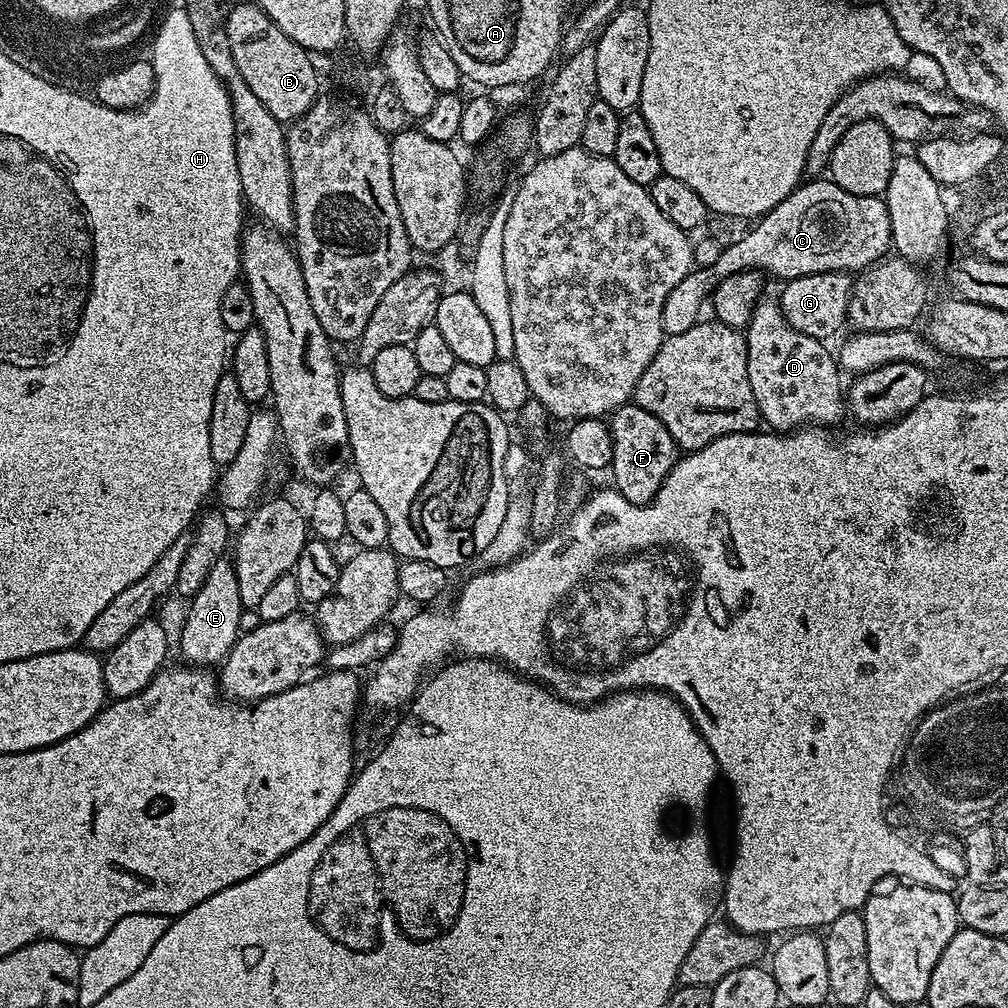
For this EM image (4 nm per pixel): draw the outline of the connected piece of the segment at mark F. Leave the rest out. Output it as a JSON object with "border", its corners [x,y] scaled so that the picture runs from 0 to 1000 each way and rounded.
{"border":[[[630,399],[618,401],[605,413],[607,431],[607,468],[606,479],[611,487],[627,500],[642,500],[657,482],[657,478],[671,461],[673,445],[669,435],[665,435],[665,427],[649,415],[641,407],[637,407]]]}

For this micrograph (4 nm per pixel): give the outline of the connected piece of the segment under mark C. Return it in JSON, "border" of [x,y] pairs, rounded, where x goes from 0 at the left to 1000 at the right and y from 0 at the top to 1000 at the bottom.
{"border":[[[806,177],[789,187],[768,208],[749,219],[750,222],[739,234],[734,234],[726,243],[715,245],[712,257],[699,266],[688,265],[687,269],[661,292],[661,300],[657,300],[657,327],[660,334],[677,331],[689,321],[695,320],[694,305],[703,301],[704,295],[717,278],[724,272],[732,272],[743,268],[753,268],[763,275],[771,274],[774,280],[788,276],[803,274],[809,270],[840,270],[852,272],[857,267],[869,262],[882,253],[885,246],[885,229],[883,228],[883,212],[876,197],[872,194],[852,194],[835,188],[823,177]]]}

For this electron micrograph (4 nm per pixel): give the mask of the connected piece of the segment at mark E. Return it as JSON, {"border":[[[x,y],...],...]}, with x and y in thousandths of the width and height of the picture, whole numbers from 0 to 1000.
{"border":[[[223,554],[212,560],[204,577],[200,577],[200,585],[189,592],[187,612],[183,615],[183,624],[179,627],[179,647],[186,658],[190,661],[217,660],[226,646],[234,639],[234,632],[239,630],[238,610],[243,610],[240,593],[236,593],[236,569],[234,561]]]}

